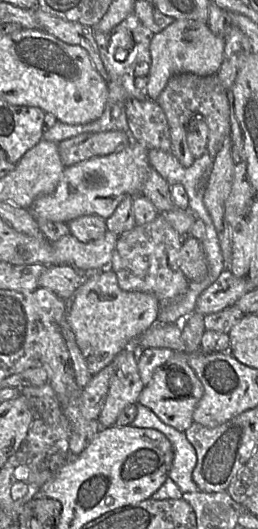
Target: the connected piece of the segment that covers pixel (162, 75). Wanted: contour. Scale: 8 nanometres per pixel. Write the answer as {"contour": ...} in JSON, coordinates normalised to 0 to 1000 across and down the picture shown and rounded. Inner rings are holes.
{"contour":[[[674,38],[651,51],[593,68],[581,79],[581,134],[574,138],[570,185],[609,189],[655,149],[698,138],[767,144],[841,140],[864,115],[872,76],[818,60],[802,42]]]}

